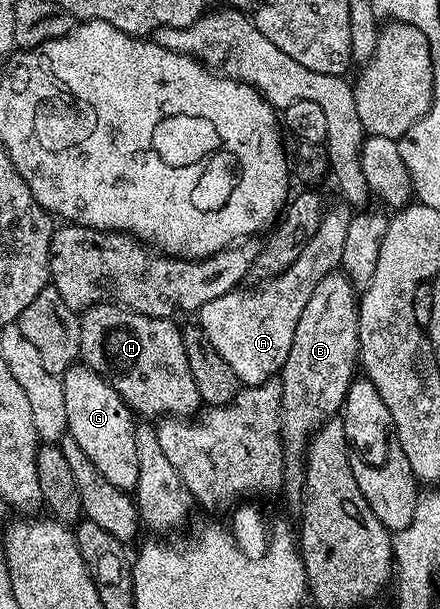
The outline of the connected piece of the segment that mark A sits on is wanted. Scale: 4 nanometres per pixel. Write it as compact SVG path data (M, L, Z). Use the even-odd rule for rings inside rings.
M339 205L327 207L318 232L314 232L310 244L306 244L302 256L298 256L290 268L253 285L256 286L253 290L237 288L226 296L218 296L218 300L210 300L198 311L198 325L210 344L214 344L214 352L230 364L244 386L257 386L279 375L286 356L290 356L290 344L294 344L294 328L298 328L302 308L306 308L318 280L340 266L346 228L350 228L353 211L347 205Z

